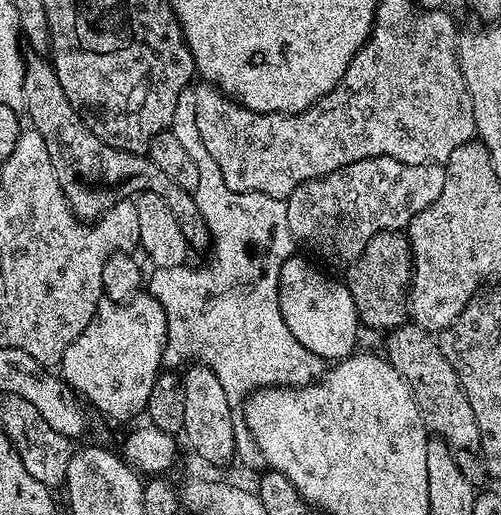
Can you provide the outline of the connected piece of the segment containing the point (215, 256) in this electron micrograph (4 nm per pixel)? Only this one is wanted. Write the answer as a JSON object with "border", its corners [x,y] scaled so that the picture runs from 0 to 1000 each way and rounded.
{"border":[[[381,167],[363,173],[363,181],[355,188],[355,204],[347,204],[347,227],[343,229],[343,245],[339,249],[347,266],[363,280],[373,297],[379,297],[381,311],[387,313],[389,326],[395,328],[395,359],[387,373],[391,396],[403,414],[403,421],[415,439],[415,450],[423,456],[423,476],[419,482],[419,497],[423,505],[407,511],[401,518],[383,518],[385,515],[369,515],[363,518],[313,518],[301,530],[303,544],[293,544],[291,557],[307,579],[315,584],[315,592],[323,592],[323,600],[331,608],[331,623],[335,625],[335,670],[333,687],[343,689],[377,689],[383,701],[397,699],[405,711],[415,713],[435,732],[435,740],[443,740],[443,755],[451,755],[451,771],[465,786],[477,784],[495,773],[507,759],[519,757],[521,751],[603,751],[609,744],[627,744],[651,718],[649,699],[639,697],[627,685],[611,678],[601,664],[591,662],[579,637],[565,621],[563,604],[557,600],[557,532],[563,526],[563,515],[575,501],[587,495],[587,466],[579,452],[579,429],[571,429],[573,392],[547,383],[531,383],[523,375],[475,375],[467,367],[459,367],[459,359],[451,359],[451,351],[443,351],[443,328],[435,328],[435,318],[427,315],[427,305],[407,299],[407,283],[403,282],[403,264],[395,260],[395,225],[387,221],[387,175]]]}

